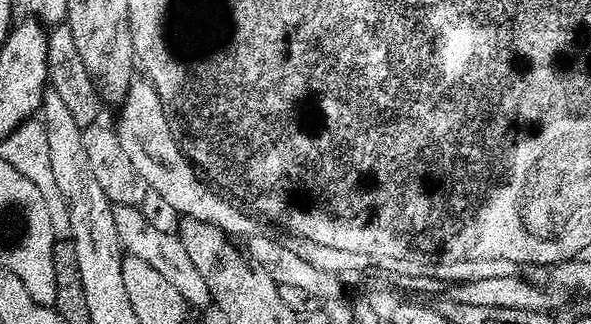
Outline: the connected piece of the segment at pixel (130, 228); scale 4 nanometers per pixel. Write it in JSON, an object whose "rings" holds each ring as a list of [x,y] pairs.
{"rings":[[[115,205],[112,208],[114,213],[114,229],[118,229],[118,241],[125,252],[134,257],[139,257],[141,261],[146,261],[182,293],[182,297],[188,303],[189,308],[209,306],[212,303],[212,294],[206,285],[202,273],[194,269],[194,261],[190,261],[190,253],[186,253],[186,245],[182,245],[179,234],[171,235],[162,233],[159,229],[154,229],[142,217],[139,207],[127,207],[126,205]]]}

